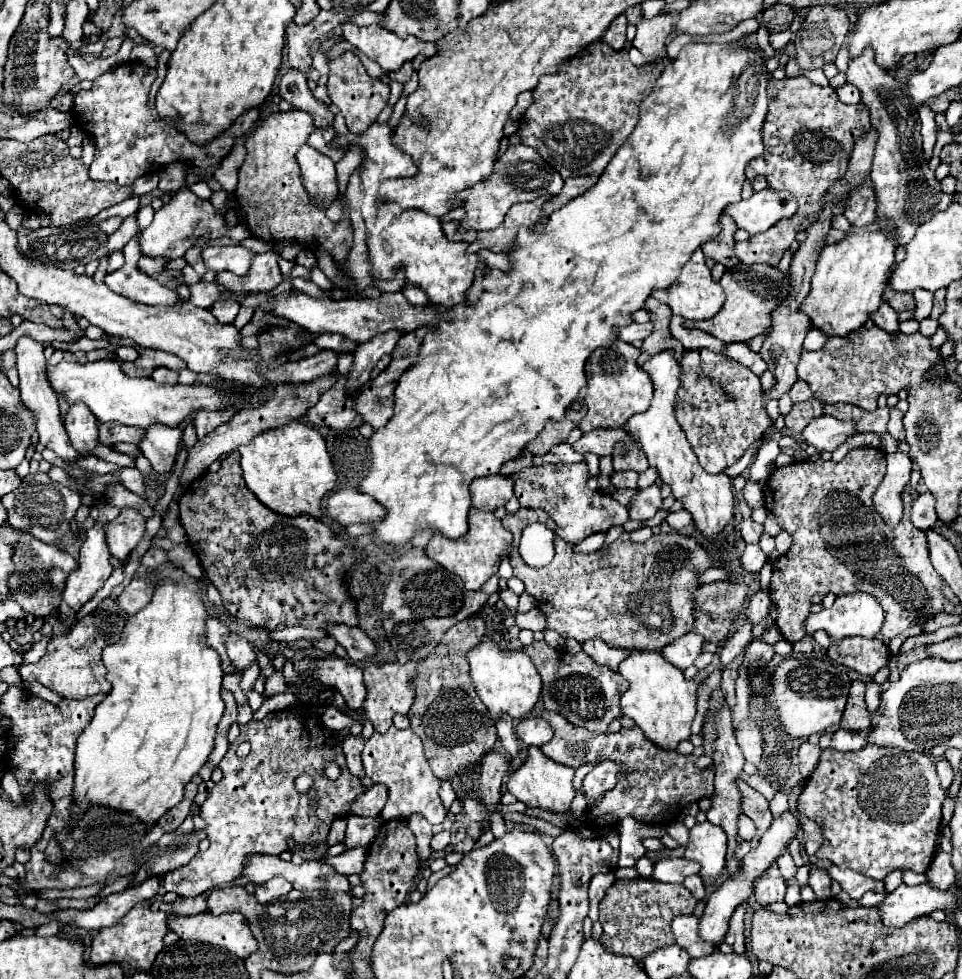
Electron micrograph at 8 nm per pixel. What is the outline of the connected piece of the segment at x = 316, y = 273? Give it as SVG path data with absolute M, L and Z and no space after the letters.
M318 267L311 270L311 281L325 291L334 287L333 283Z

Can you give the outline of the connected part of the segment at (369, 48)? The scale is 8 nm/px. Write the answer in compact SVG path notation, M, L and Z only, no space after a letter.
M347 22L343 24L343 36L365 56L379 62L379 66L387 72L399 70L405 62L413 62L419 54L429 58L433 52L437 52L435 44L425 44L415 36L407 36L403 40L381 26L377 28L375 24L369 28L359 28Z

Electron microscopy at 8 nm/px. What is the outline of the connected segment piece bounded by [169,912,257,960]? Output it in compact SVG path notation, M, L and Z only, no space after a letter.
M211 912L179 916L169 920L169 930L177 932L183 940L199 940L205 944L221 946L241 960L257 950L257 940L253 938L245 916L237 912L221 916L215 916Z

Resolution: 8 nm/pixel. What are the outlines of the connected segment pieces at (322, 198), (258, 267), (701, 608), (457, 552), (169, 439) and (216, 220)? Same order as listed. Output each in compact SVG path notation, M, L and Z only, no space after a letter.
M303 146L299 150L297 162L301 168L301 180L305 184L305 190L309 192L309 198L317 200L321 208L329 208L339 194L335 162L311 146Z
M265 252L257 254L253 258L251 272L247 276L237 276L231 272L219 272L215 274L215 282L225 288L225 292L233 296L247 296L257 292L269 292L283 280L279 266L277 266L277 254Z
M711 582L711 584L705 584L701 586L695 594L693 594L693 602L697 604L695 608L695 622L693 622L693 628L691 632L697 632L699 636L703 636L705 642L715 642L715 644L721 644L725 638L727 638L727 630L729 630L729 624L733 624L733 620L737 618L743 602L745 602L745 596L747 596L747 586L743 584L731 584L731 582Z
M471 508L467 534L457 540L449 540L441 536L441 532L433 532L429 544L425 546L425 554L437 564L441 564L445 570L457 574L465 582L465 588L479 590L493 574L497 574L499 562L503 556L507 556L509 548L511 548L511 532L503 528L501 520L495 518L493 512Z
M153 424L147 430L139 448L141 448L143 456L151 462L151 466L157 474L171 472L171 468L175 464L177 450L179 450L181 434L183 432L179 428L169 428L163 424Z
M181 188L169 204L165 204L159 212L155 212L153 222L139 234L139 248L141 254L151 258L163 258L163 260L175 260L185 256L185 252L195 244L197 238L237 238L245 240L249 238L247 232L243 232L243 226L229 228L225 218L213 208L209 200L197 198L189 188Z

